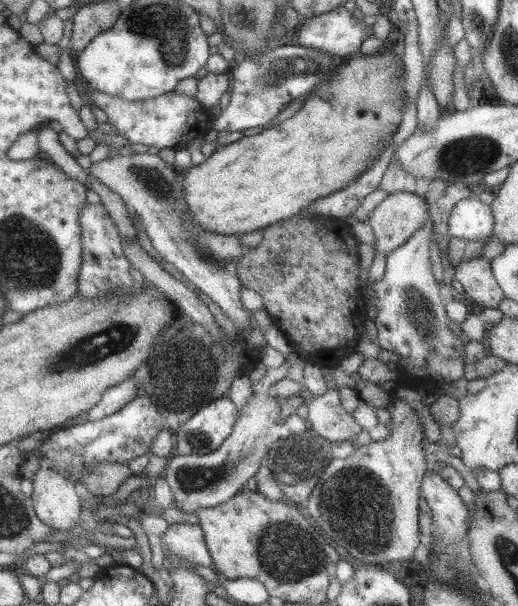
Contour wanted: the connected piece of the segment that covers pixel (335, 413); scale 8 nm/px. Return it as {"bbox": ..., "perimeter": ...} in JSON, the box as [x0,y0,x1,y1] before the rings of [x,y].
{"bbox":[304,388,361,442],"perimeter":[[[336,388],[326,390],[322,395],[305,394],[304,398],[310,431],[332,442],[355,440],[361,427],[352,414],[340,405]]]}

